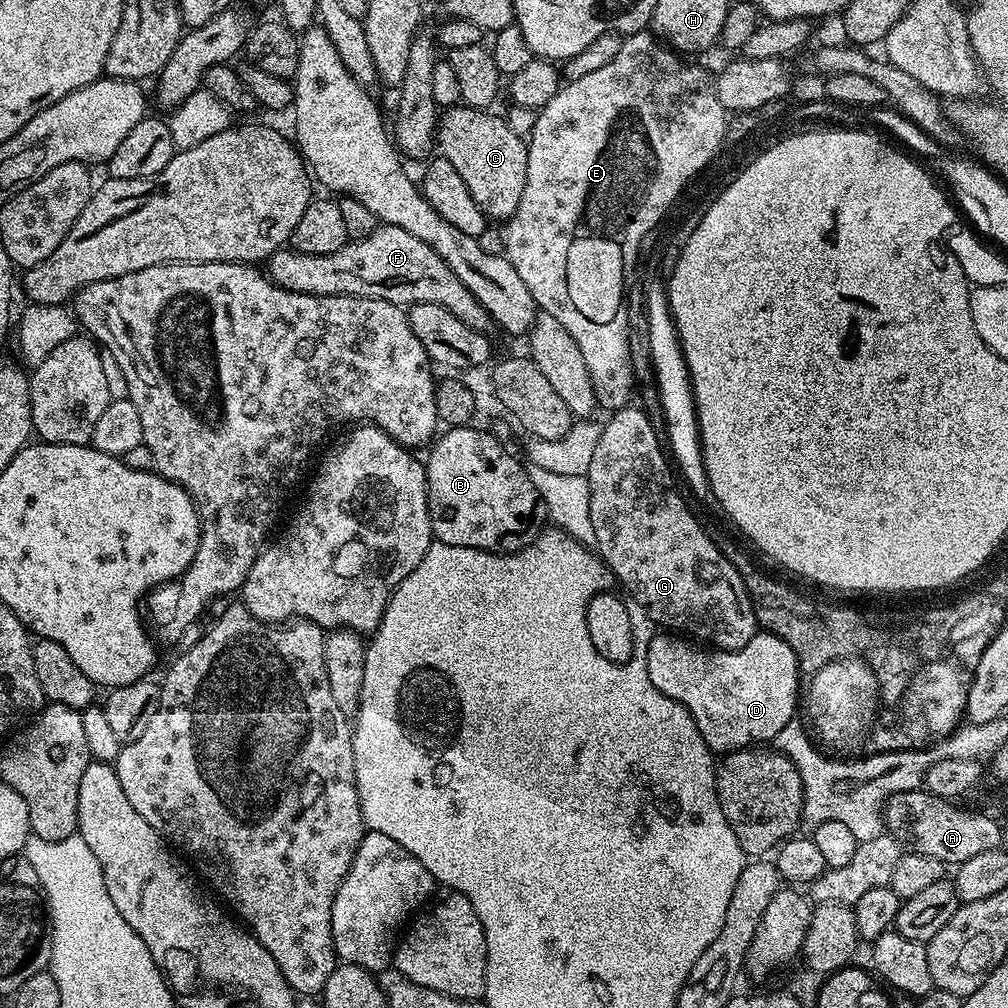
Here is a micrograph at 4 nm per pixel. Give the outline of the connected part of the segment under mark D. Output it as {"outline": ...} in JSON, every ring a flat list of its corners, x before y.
{"outline":[[757,631,756,636,746,642,746,646,729,652,697,646,691,639,681,638,676,634,660,635,664,636,654,637,648,644,648,653,642,657,650,682,657,692,666,694,667,700,683,704,694,718,706,746,712,753,727,754,736,752,739,748,767,745,764,743,767,740,768,743,775,741,782,726,786,726,786,722,790,722,797,715,800,674,796,655,785,640,772,632]]}

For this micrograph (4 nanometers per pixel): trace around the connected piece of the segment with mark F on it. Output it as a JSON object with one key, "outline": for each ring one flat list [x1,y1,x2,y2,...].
{"outline":[[380,224,366,238,349,240,330,254,302,254,285,246,268,257,266,275,272,283,302,294,365,296,401,306,437,304,450,310,454,318,462,318,462,322,474,330,487,333,490,328,488,312,482,302,462,286,458,274,454,274,426,242,398,226]]}

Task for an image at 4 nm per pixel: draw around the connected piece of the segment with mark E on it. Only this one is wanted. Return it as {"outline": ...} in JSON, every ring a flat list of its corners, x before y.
{"outline":[[651,31,633,32,625,35,620,44,620,49,609,58,605,64,592,68,589,72,581,74,577,80,565,83,546,102,544,108,536,112,536,121,530,135,527,137,528,161,526,162,526,190,522,190,522,202,518,210,503,225,505,250,503,255,518,270,522,282,526,282,526,290,534,298,537,309,540,312,550,314,562,322,564,329,570,333,570,338,578,342,578,350,582,350,582,359,586,361,586,370,590,372,590,386,593,387,594,398,601,409,615,410,629,407,634,396,634,381,632,376,630,346,627,345,627,298,624,295,622,282,624,276,628,276,632,269,625,257,630,255,640,256,642,245,645,243,644,228,656,220,656,215,661,215,661,209,666,210,665,205,672,200,685,177,691,176,696,168,704,164,704,160,712,154,720,140,722,130,729,128,728,116,724,111,722,102,718,102,716,85,713,77,708,76,704,68,696,64,687,64,687,59,681,58,671,47,665,46]]}

